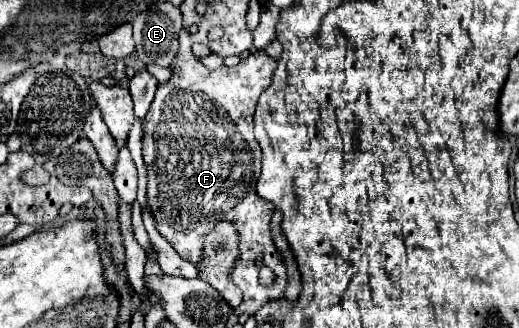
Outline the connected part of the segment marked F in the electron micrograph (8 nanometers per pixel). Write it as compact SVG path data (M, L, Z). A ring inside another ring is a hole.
M180 31L180 49L176 59L172 61L174 75L168 83L158 85L156 97L152 101L152 107L144 119L144 137L142 137L142 155L148 169L148 205L156 219L156 227L162 237L174 245L174 249L180 253L182 259L196 263L202 255L202 239L208 235L208 231L220 221L228 219L234 223L234 227L240 233L240 259L234 267L232 281L242 289L244 297L238 309L260 309L270 299L280 299L286 287L286 267L276 253L276 247L272 243L270 235L270 217L274 211L274 205L260 199L256 195L256 177L260 175L260 147L254 137L254 109L258 103L258 97L262 91L272 83L272 75L276 71L276 59L272 59L266 53L252 53L246 55L242 63L236 67L220 67L218 71L210 71L204 67L198 59L192 55L192 37L186 31ZM204 121L216 121L222 123L210 125L210 139L204 139ZM256 255L262 255L264 265L272 269L276 275L272 285L260 285L258 279L258 267L254 265Z

